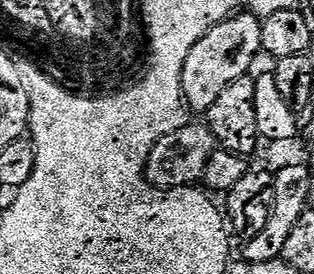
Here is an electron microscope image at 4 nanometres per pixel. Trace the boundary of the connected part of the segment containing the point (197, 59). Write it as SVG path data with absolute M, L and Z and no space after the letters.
M231 16L212 26L187 55L183 67L183 96L187 109L192 113L206 114L210 106L222 96L226 86L245 79L262 52L262 22L259 17L238 18Z

